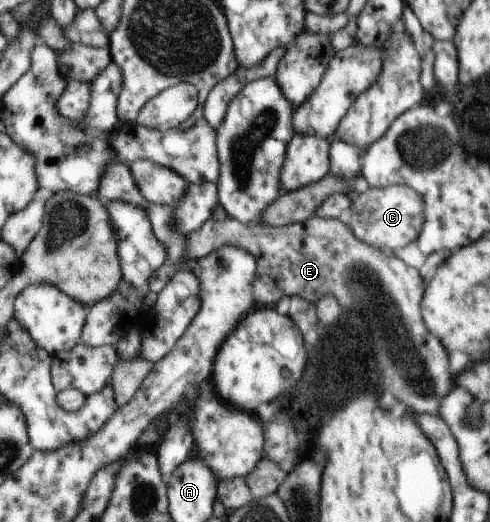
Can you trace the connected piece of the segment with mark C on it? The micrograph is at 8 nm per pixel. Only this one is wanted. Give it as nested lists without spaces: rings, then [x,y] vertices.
[[[396,184],[383,188],[368,188],[366,192],[353,196],[352,207],[354,214],[351,218],[350,229],[358,239],[367,244],[392,253],[396,249],[412,243],[424,225],[425,197],[409,185]]]

